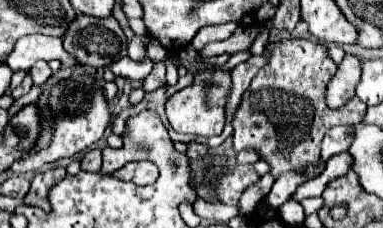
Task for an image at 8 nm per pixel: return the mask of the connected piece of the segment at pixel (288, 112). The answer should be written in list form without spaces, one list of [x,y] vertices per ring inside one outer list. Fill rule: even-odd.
[[[283,39],[269,41],[265,51],[267,65],[255,75],[233,119],[233,147],[235,151],[255,149],[271,165],[271,173],[279,177],[291,169],[315,165],[323,135],[335,125],[363,121],[367,105],[351,99],[343,109],[327,109],[325,87],[337,71],[337,65],[327,57],[325,45],[307,39]]]

